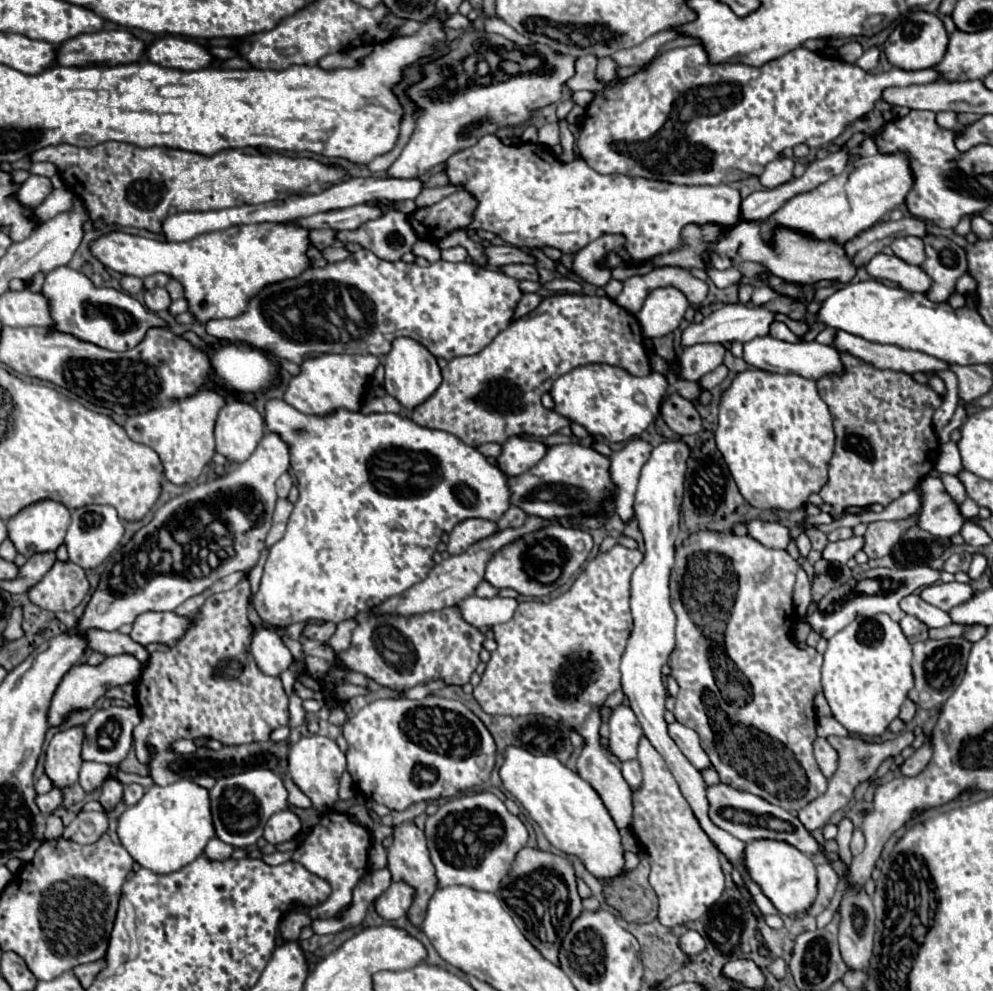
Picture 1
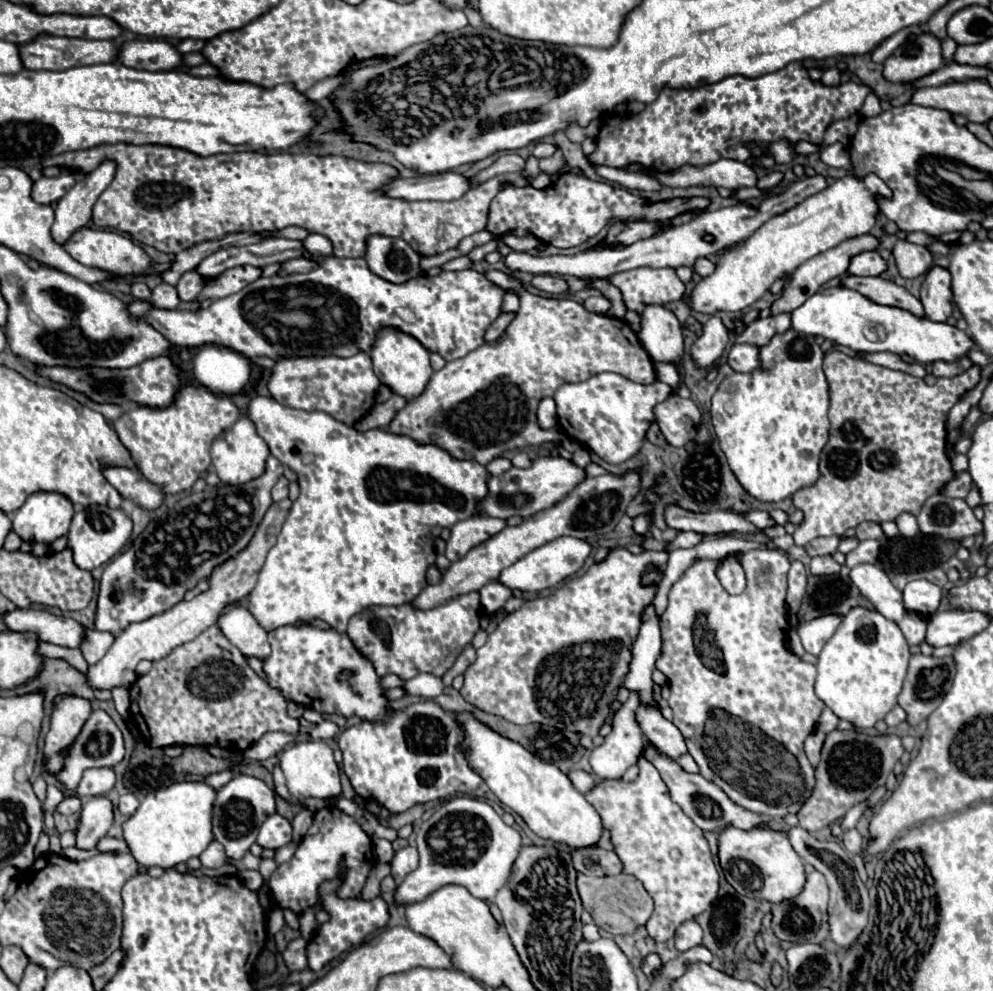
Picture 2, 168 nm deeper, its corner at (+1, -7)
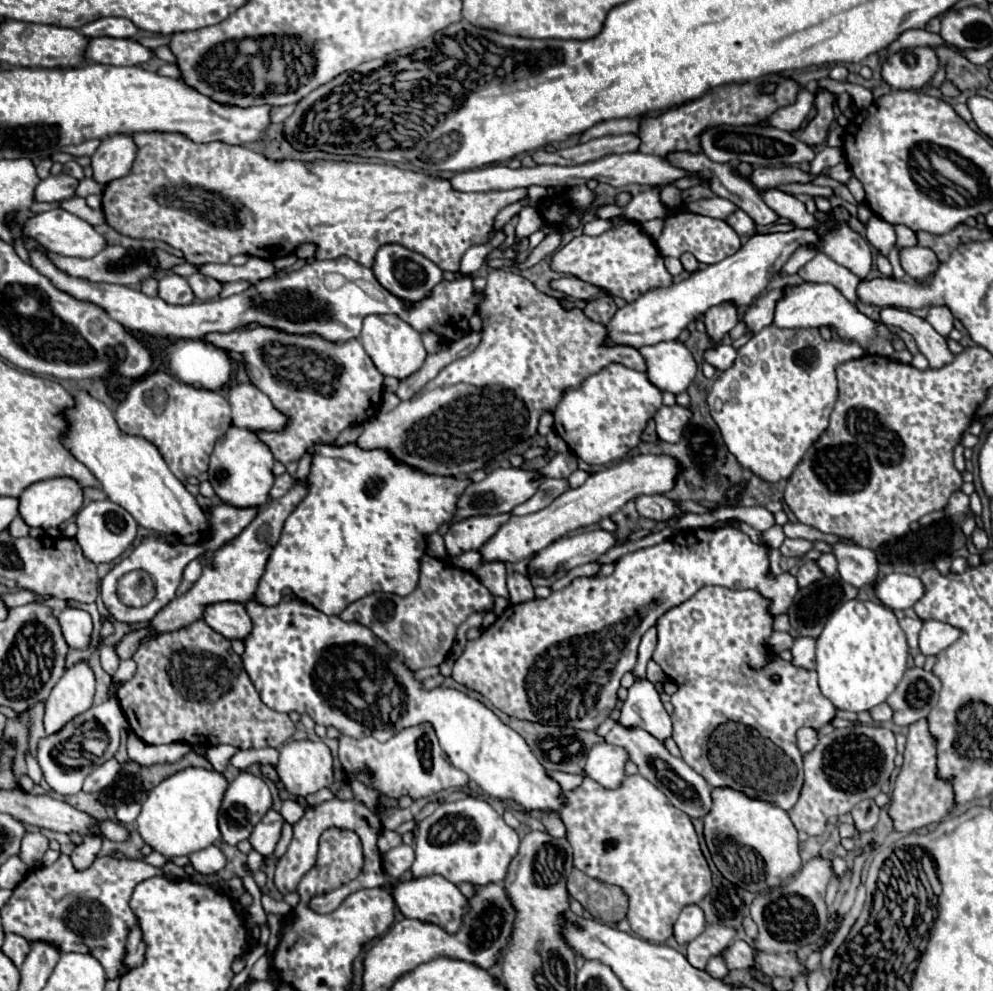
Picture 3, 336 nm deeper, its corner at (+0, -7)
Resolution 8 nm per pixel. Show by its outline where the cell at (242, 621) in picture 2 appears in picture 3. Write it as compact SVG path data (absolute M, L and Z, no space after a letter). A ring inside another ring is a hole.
M221 601L203 609L203 621L227 639L245 639L251 633L251 619L243 603Z

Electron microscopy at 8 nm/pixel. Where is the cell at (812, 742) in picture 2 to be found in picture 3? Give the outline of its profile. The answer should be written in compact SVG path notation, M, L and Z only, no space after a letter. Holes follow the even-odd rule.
M801 727L797 731L797 747L801 753L809 753L817 745L817 731L811 727Z

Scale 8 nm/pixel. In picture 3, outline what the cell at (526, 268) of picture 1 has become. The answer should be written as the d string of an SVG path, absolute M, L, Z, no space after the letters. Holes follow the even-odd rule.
M563 277L563 279L557 279L551 283L553 289L569 295L571 299L583 299L583 301L589 301L593 297L597 297L603 289L599 289L597 285L589 285L577 277Z

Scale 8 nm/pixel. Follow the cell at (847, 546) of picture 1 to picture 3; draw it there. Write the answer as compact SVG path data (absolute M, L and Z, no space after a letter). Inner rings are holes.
M805 561L797 571L797 585L807 587L807 585L811 585L813 581L817 581L821 577L823 577L823 573L819 571L819 567L813 561Z

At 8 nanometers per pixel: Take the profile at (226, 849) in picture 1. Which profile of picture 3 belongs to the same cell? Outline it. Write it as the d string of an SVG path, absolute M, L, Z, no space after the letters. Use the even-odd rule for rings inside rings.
M211 845L207 849L201 849L197 853L189 855L189 861L193 865L195 871L199 871L201 875L211 875L217 873L225 867L225 855L221 853L221 849L217 845Z

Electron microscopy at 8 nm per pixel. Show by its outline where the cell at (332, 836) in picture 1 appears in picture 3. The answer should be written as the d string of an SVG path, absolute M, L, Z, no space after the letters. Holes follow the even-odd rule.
M349 771L345 773L347 777L347 783L354 792L353 799L339 799L339 797L333 797L331 801L323 801L315 807L307 807L305 809L305 815L293 825L293 839L289 843L289 849L285 851L285 855L277 861L277 869L275 869L275 887L279 889L279 893L291 893L291 891L297 891L297 885L303 877L305 871L309 871L313 865L315 865L315 857L317 857L317 843L319 843L319 837L325 829L329 827L341 827L341 829L353 829L359 837L361 837L361 843L363 843L363 853L365 853L365 865L359 873L357 879L349 881L347 885L341 885L339 889L333 889L331 893L323 893L319 897L313 897L309 907L317 913L331 913L333 909L337 909L341 905L341 901L349 895L349 893L355 893L359 889L365 889L365 887L381 887L385 885L387 881L387 875L383 873L381 869L381 853L377 849L377 837L381 833L381 805L379 805L379 797L381 797L381 791L367 787L359 777L359 771Z

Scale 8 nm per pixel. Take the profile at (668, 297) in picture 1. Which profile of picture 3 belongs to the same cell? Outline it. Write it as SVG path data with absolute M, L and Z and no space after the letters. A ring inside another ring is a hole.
M663 341L651 347L641 347L639 353L645 359L645 375L657 389L679 395L687 391L695 379L697 365L689 349L679 341Z

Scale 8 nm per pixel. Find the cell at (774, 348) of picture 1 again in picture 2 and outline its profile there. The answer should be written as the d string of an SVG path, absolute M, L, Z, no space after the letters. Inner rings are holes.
M748 343L734 345L728 353L728 365L734 371L744 371L744 373L752 373L760 369L760 347Z

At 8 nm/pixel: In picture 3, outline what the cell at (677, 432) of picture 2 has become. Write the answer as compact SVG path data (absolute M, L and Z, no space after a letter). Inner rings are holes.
M663 405L655 413L659 439L663 439L667 443L677 443L681 439L681 431L689 423L689 419L691 419L691 411L687 407L681 407L681 405L665 407Z

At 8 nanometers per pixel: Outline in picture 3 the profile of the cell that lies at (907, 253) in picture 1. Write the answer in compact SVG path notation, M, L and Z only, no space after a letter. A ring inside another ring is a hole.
M915 245L909 249L901 249L901 267L905 269L907 275L911 275L917 281L929 277L939 265L941 263L939 263L937 255L927 247Z

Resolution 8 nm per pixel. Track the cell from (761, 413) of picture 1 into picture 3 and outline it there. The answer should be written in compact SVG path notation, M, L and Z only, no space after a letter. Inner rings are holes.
M769 325L755 333L743 347L737 349L737 361L733 361L733 365L717 377L707 397L709 413L721 429L727 449L743 467L751 469L769 483L791 477L805 451L829 425L829 415L837 401L837 365L863 355L865 349L861 349L855 341L825 341L819 335L819 329L779 329Z

